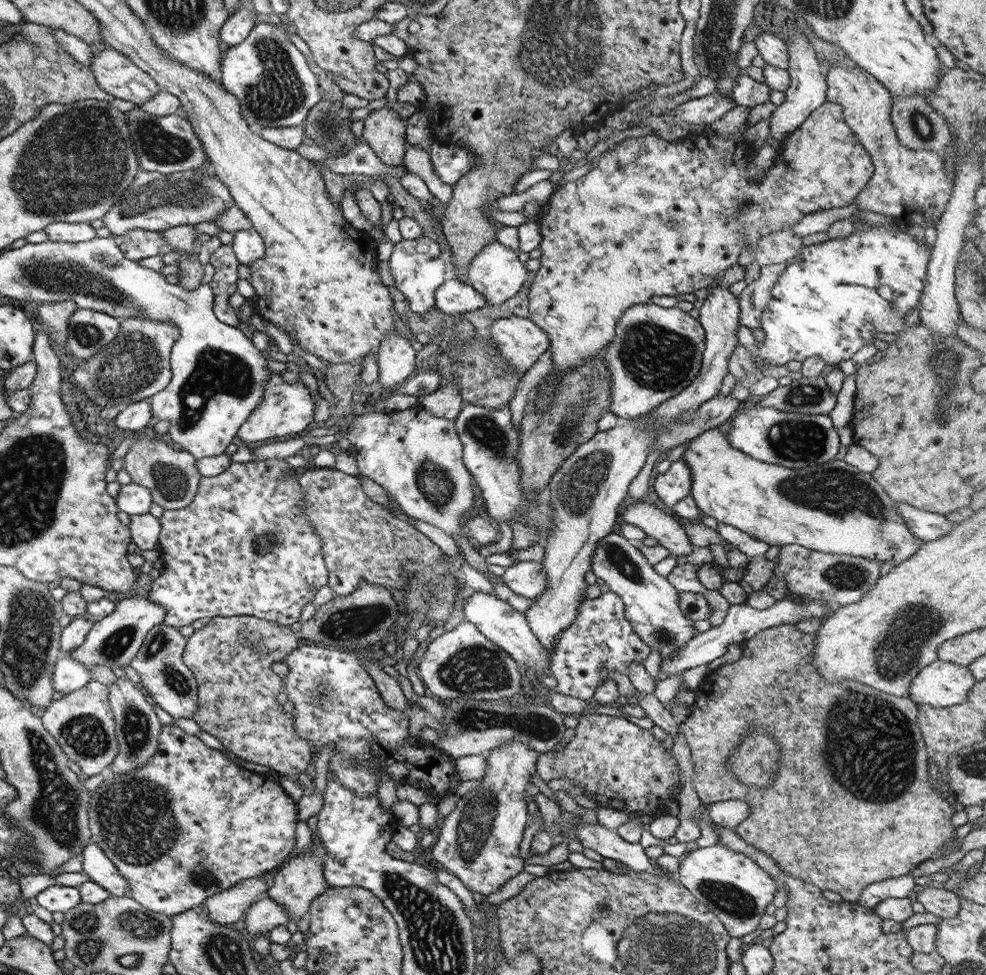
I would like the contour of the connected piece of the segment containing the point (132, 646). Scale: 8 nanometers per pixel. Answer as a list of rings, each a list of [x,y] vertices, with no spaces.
[[[148,597],[122,599],[118,602],[114,612],[102,618],[100,622],[94,622],[93,628],[86,635],[84,644],[68,656],[77,662],[82,662],[90,670],[96,665],[110,668],[118,666],[125,670],[143,646],[146,634],[153,627],[163,624],[166,616],[167,611],[159,604],[151,602]]]

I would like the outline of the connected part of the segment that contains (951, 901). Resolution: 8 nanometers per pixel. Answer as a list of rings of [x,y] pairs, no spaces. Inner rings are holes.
[[[940,886],[917,888],[913,899],[920,901],[926,912],[933,914],[937,920],[954,918],[958,914],[961,898],[950,890]]]

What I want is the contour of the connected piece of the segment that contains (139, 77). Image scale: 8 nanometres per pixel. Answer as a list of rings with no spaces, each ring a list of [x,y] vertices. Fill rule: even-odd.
[[[107,48],[98,52],[88,67],[98,85],[114,99],[142,106],[162,90],[147,72],[116,49]]]

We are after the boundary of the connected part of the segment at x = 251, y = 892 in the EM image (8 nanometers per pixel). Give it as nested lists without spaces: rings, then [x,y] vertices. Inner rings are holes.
[[[263,877],[241,880],[233,887],[210,896],[201,906],[210,922],[218,926],[230,926],[238,922],[252,902],[256,902],[258,896],[268,892],[269,888],[270,884]]]

